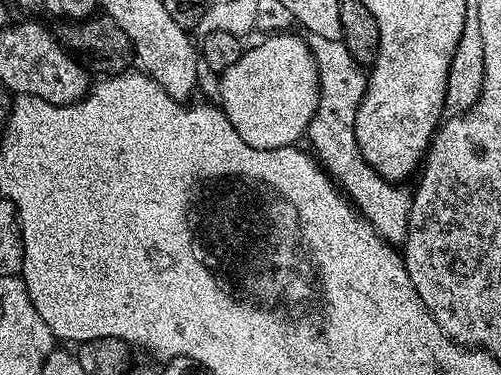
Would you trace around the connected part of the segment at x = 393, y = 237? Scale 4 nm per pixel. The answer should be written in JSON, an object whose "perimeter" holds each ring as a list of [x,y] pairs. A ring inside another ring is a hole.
{"perimeter":[[[310,35],[308,42],[310,51],[314,55],[314,59],[318,64],[318,108],[314,114],[314,119],[310,123],[308,132],[308,140],[314,146],[317,158],[325,167],[330,177],[341,187],[346,197],[350,199],[356,208],[357,214],[361,215],[367,223],[371,223],[378,232],[381,239],[386,240],[391,245],[405,244],[406,234],[408,233],[408,221],[410,220],[410,201],[412,198],[409,190],[405,191],[405,186],[399,185],[397,182],[383,179],[381,175],[377,175],[369,165],[364,161],[364,157],[358,148],[356,141],[356,133],[354,132],[354,122],[356,121],[356,113],[358,112],[358,102],[362,100],[364,90],[363,84],[358,83],[358,71],[360,64],[352,57],[352,53],[343,50],[342,63],[326,63],[329,59],[334,59],[338,55],[339,44],[331,41],[328,37],[316,37]]]}

